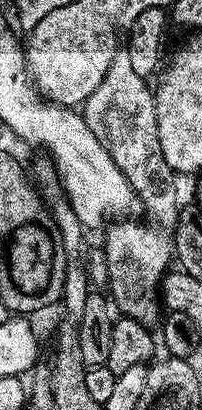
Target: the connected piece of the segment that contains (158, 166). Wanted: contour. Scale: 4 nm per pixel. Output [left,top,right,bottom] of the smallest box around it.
[81,52,181,324]

